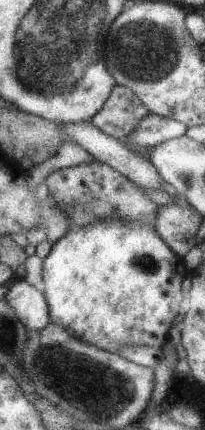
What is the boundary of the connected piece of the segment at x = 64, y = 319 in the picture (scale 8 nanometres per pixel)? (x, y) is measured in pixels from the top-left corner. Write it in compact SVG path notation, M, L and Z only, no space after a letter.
M101 220L93 221L84 227L73 229L65 233L60 239L51 244L47 256L42 260L42 293L45 297L51 323L62 326L73 337L85 344L96 346L104 351L115 352L124 346L147 345L148 347L162 347L167 342L169 326L177 311L183 305L181 297L181 281L187 276L186 266L182 257L178 257L156 233L153 227L142 223L126 223L125 221Z

